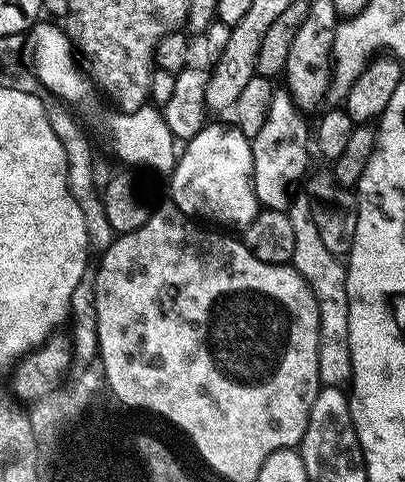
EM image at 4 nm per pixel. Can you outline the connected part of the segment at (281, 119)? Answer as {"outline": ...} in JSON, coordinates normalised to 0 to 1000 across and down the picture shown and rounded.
{"outline":[[[681,185],[669,203],[664,234],[654,243],[654,259],[635,276],[635,284],[620,290],[620,382],[630,386],[630,407],[642,432],[662,438],[709,438],[721,427],[719,394],[751,378],[758,355],[758,305],[763,313],[763,255],[753,249],[751,232],[719,205],[719,195],[706,185]]]}

